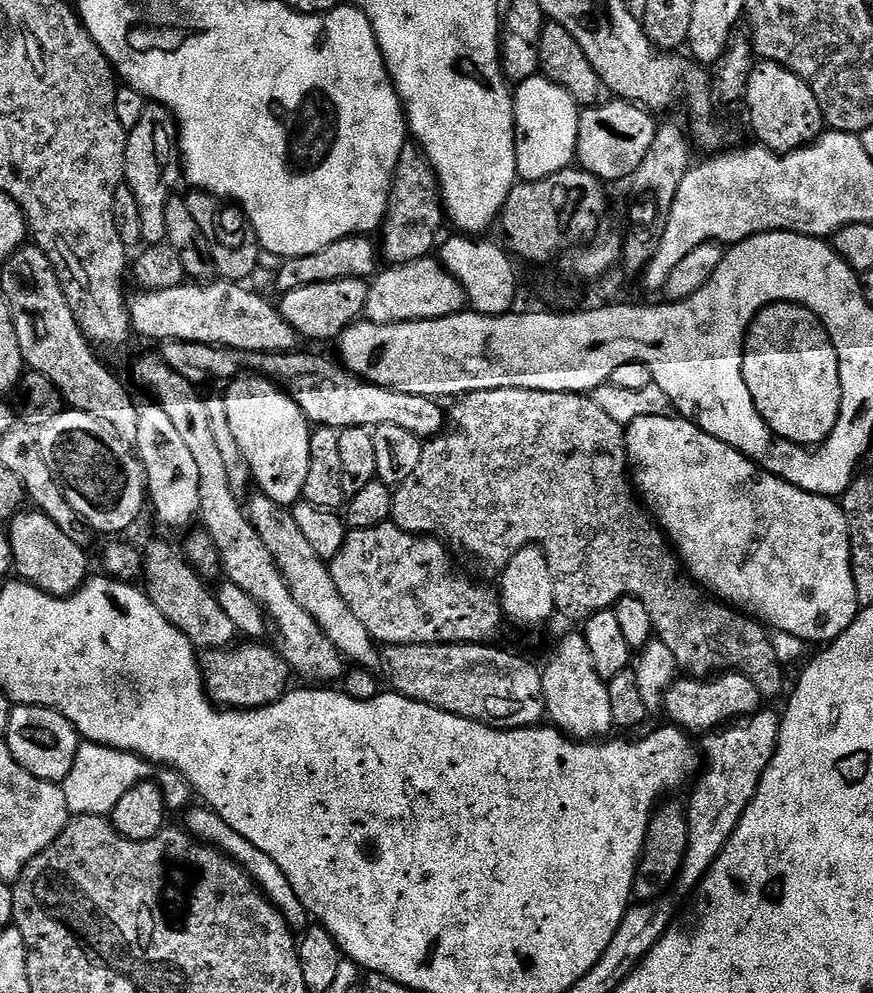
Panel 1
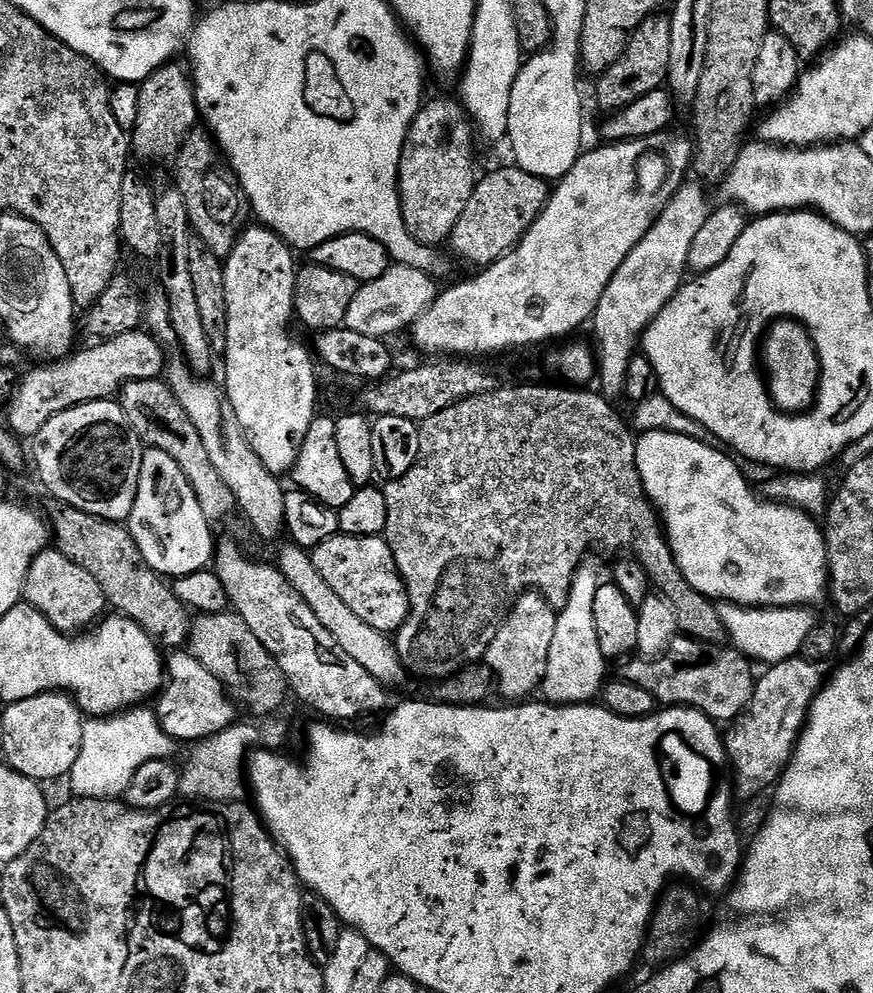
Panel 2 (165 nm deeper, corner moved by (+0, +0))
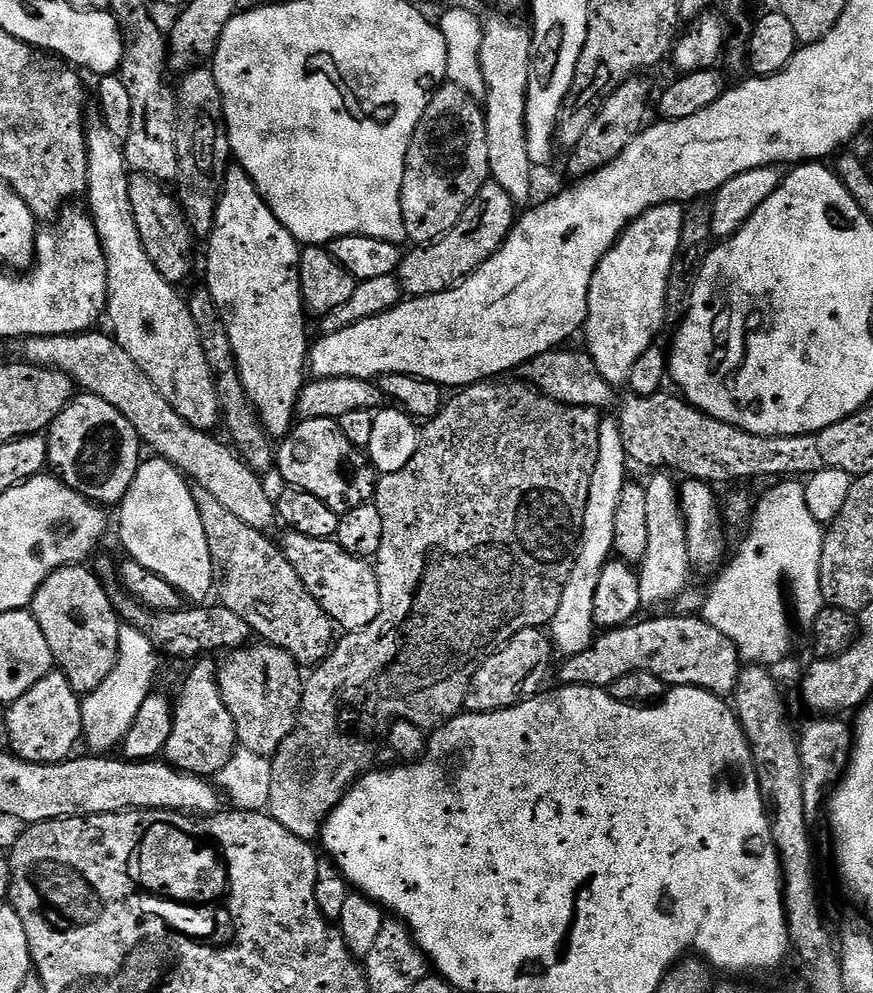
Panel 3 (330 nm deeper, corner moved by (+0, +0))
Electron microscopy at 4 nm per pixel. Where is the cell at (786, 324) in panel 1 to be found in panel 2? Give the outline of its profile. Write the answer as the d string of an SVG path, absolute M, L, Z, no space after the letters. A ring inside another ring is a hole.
M768 316L768 320L764 320L764 328L756 332L756 344L752 344L752 372L756 372L756 380L760 380L760 388L764 388L764 400L768 400L768 408L772 408L776 416L784 416L784 420L804 420L804 416L812 416L812 412L820 408L820 396L824 396L824 356L820 356L820 344L816 344L812 328L808 328L800 316Z

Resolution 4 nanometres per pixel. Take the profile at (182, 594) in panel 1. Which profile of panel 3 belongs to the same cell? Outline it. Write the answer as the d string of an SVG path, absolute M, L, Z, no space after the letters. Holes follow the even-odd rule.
M252 642L245 647L227 653L224 664L219 665L216 681L222 694L222 702L226 702L226 710L230 710L230 718L234 718L236 739L239 747L250 750L259 756L273 757L282 746L282 742L294 730L296 715L300 713L300 699L304 693L301 665L286 650L275 648L267 642Z

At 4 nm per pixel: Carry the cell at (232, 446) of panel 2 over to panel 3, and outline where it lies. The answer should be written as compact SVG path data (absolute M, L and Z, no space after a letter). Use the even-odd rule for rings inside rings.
M93 119L87 125L86 146L88 147L88 190L86 193L87 211L94 226L98 230L100 245L108 267L108 307L106 320L112 323L111 335L115 336L118 346L138 362L142 374L158 386L162 398L174 406L176 413L190 426L212 430L221 423L220 403L214 390L214 378L210 374L210 366L206 363L206 354L202 350L202 338L198 338L198 326L194 326L194 318L188 309L188 301L179 296L177 285L166 282L162 274L150 262L150 254L146 254L146 246L142 246L142 234L138 234L138 222L134 222L134 210L130 210L130 175L129 161L124 159L122 141L114 138L103 120Z

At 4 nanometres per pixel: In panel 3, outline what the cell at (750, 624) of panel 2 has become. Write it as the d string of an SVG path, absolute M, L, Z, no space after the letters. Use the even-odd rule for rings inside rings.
M784 478L773 484L776 485L761 500L755 501L747 525L748 537L741 542L736 557L727 561L728 569L713 582L708 597L705 595L702 600L703 620L714 626L714 630L722 630L722 634L734 642L745 665L773 666L782 663L792 652L792 620L788 617L788 604L784 601L784 576L792 587L796 616L804 626L812 625L820 611L826 607L820 581L825 529L816 521L814 514L810 514L806 506L806 490L799 479Z

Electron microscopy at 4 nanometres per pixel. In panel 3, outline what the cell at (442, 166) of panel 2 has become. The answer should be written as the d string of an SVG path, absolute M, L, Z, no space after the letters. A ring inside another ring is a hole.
M445 82L430 98L422 118L412 135L402 174L402 222L406 222L406 234L413 245L432 244L447 236L448 231L462 218L462 214L474 202L478 190L490 180L490 146L486 146L486 122L481 101L462 86Z

